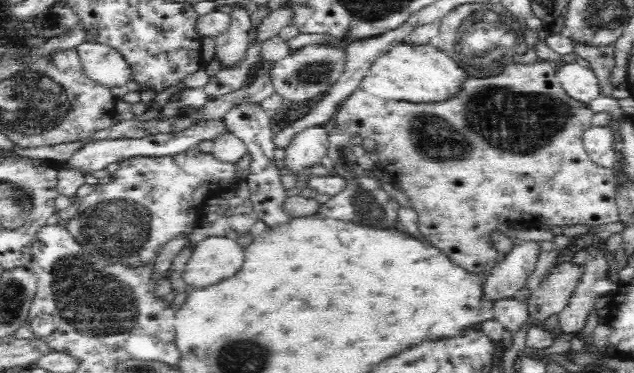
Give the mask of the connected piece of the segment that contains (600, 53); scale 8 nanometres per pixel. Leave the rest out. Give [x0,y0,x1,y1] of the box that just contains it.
[573,40,615,95]

